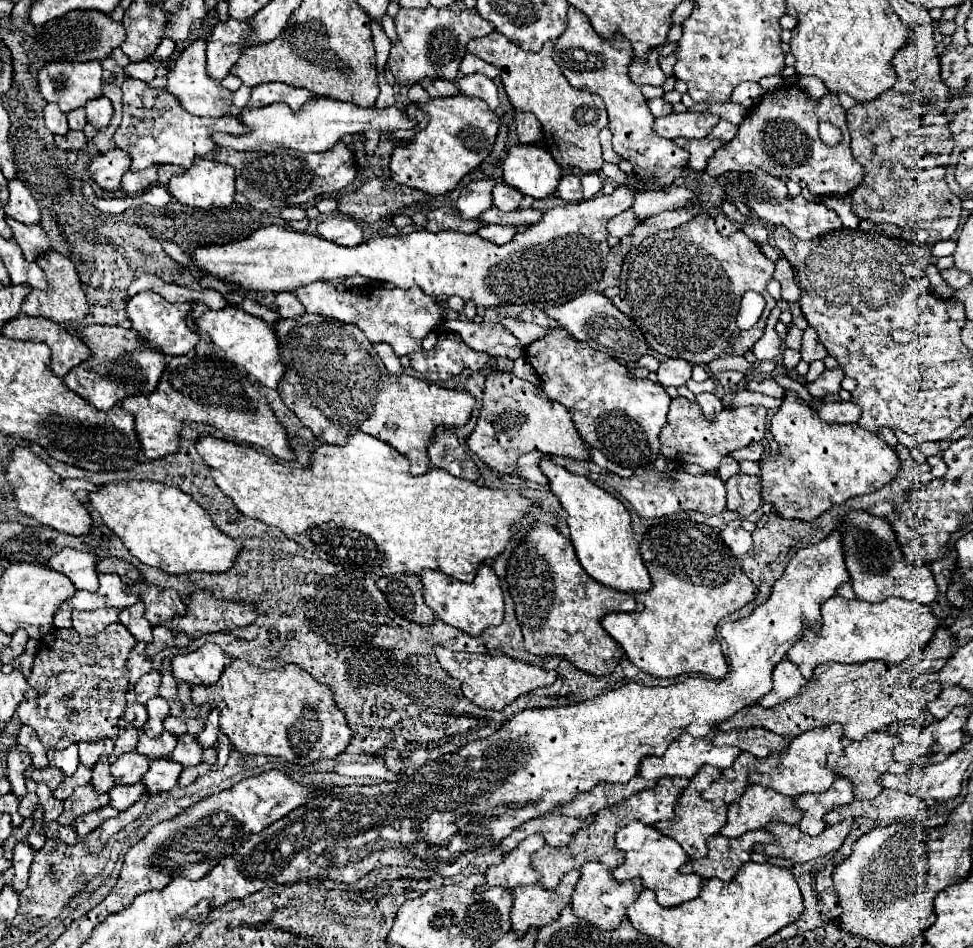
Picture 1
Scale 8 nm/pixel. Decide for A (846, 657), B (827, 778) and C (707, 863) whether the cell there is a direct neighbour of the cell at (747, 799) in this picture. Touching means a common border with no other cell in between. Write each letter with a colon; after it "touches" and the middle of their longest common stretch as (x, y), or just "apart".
A: apart
B: touches (772, 789)
C: touches (740, 835)

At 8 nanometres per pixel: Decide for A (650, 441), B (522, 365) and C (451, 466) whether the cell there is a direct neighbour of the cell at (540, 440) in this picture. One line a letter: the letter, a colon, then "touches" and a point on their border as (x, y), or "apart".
A: touches (568, 411)
B: touches (524, 379)
C: touches (467, 449)

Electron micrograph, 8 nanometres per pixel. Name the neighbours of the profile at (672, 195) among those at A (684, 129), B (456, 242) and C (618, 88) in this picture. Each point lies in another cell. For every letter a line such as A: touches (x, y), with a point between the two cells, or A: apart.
A: apart
B: touches (633, 200)
C: touches (650, 190)

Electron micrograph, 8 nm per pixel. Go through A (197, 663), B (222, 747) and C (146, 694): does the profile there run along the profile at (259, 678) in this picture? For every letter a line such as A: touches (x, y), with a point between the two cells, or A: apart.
A: touches (216, 682)
B: touches (228, 738)
C: apart

